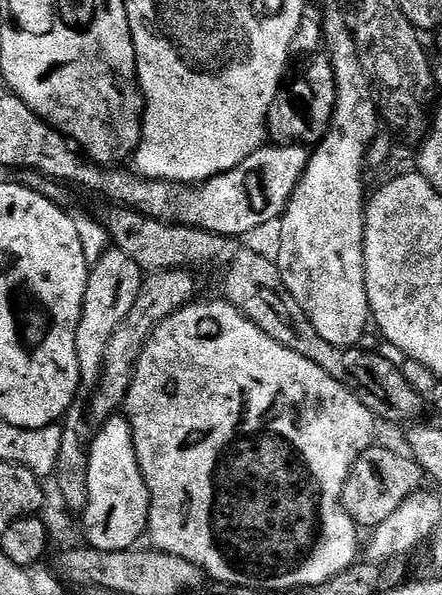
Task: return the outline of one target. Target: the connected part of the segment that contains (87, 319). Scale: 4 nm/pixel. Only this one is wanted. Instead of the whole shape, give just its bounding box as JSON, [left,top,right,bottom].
[75,249,143,388]

